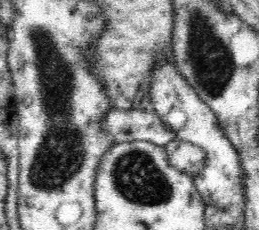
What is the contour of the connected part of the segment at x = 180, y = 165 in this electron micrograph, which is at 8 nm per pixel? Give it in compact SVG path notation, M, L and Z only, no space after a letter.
M176 139L164 148L166 148L170 164L187 176L198 176L206 165L207 159L204 150L194 144Z

